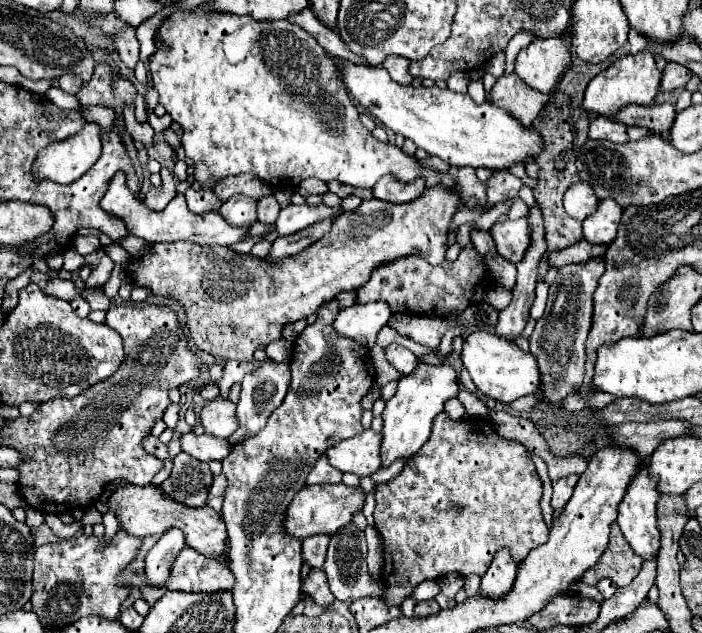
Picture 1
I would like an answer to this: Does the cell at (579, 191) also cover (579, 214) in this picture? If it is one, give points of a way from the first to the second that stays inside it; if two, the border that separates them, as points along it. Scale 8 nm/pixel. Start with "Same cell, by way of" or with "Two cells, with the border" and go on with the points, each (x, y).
Same cell, by way of (578, 203)

